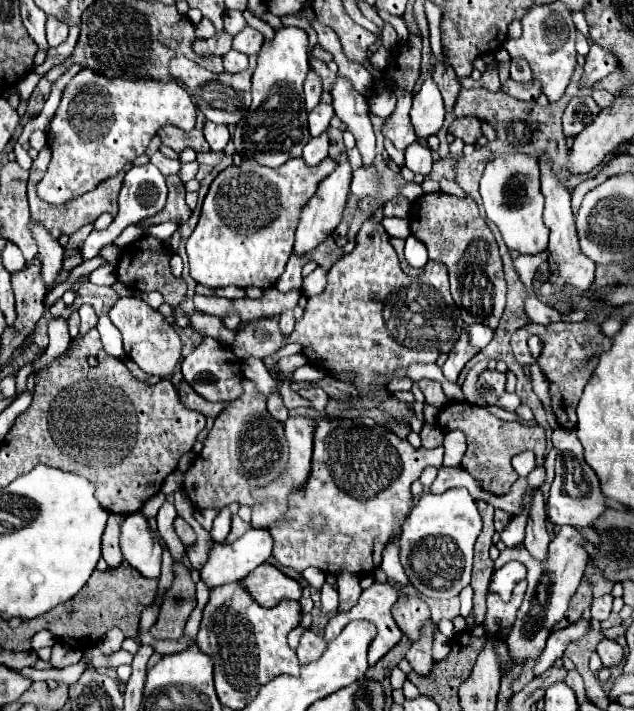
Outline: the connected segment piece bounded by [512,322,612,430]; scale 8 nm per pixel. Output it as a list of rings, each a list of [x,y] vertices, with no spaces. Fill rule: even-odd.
[[[554,322],[554,324],[546,324],[546,326],[528,324],[526,328],[520,328],[520,330],[516,330],[516,334],[512,334],[512,350],[514,350],[518,364],[530,366],[536,362],[540,366],[540,370],[544,372],[544,376],[548,378],[552,410],[556,414],[558,424],[566,430],[574,430],[574,426],[576,426],[576,404],[578,404],[582,390],[584,390],[586,382],[590,380],[594,368],[598,366],[600,354],[610,350],[610,346],[612,346],[612,338],[604,336],[600,324],[592,324],[592,322]],[[534,334],[544,344],[538,360],[532,356],[530,348],[526,344],[526,340]]]

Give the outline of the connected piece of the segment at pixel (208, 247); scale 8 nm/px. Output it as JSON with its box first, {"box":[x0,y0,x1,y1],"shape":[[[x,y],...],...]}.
{"box":[186,158,336,288],"shape":[[[290,158],[286,164],[278,168],[260,166],[252,160],[242,160],[240,166],[228,166],[222,170],[214,182],[202,204],[202,214],[198,226],[194,228],[192,236],[186,242],[186,254],[190,264],[190,276],[210,288],[224,288],[224,286],[238,286],[238,288],[272,288],[276,280],[282,276],[286,262],[292,254],[294,246],[294,232],[300,220],[300,212],[308,198],[312,198],[318,190],[318,184],[332,174],[336,162],[332,158],[324,158],[318,166],[308,166],[302,158]]]}

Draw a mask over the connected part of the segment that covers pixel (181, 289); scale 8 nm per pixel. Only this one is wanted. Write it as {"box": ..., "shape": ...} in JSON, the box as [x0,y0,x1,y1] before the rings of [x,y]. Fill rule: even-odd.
{"box":[116,236,186,306],"shape":[[[142,236],[140,240],[136,240],[140,246],[134,246],[130,250],[126,250],[118,262],[118,268],[116,268],[116,274],[118,274],[118,280],[122,284],[126,284],[128,288],[132,290],[140,290],[140,292],[152,292],[152,290],[158,290],[162,296],[164,296],[164,302],[170,304],[170,306],[180,306],[180,302],[186,298],[186,282],[184,278],[176,278],[172,276],[170,268],[168,268],[168,262],[170,262],[170,256],[172,252],[164,248],[164,244],[154,238],[154,236]]]}

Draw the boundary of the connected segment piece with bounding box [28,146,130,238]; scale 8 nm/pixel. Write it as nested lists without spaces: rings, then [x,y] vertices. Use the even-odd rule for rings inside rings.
[[[46,146],[44,150],[40,150],[38,158],[34,160],[34,164],[32,164],[32,168],[30,168],[30,178],[28,178],[28,202],[30,202],[32,218],[34,218],[34,220],[38,220],[40,224],[44,224],[44,226],[46,226],[46,230],[48,230],[54,238],[58,238],[58,236],[62,236],[62,234],[68,234],[68,236],[70,236],[70,234],[74,234],[74,232],[76,232],[76,230],[80,230],[82,226],[92,224],[92,222],[94,222],[100,214],[104,214],[104,212],[108,212],[108,214],[116,216],[116,210],[118,210],[116,200],[118,200],[118,194],[120,194],[120,188],[122,188],[124,174],[126,174],[126,170],[130,168],[130,164],[126,164],[126,168],[122,168],[122,172],[120,172],[118,176],[108,178],[106,182],[98,184],[98,188],[96,188],[94,192],[86,192],[86,194],[78,196],[76,200],[72,200],[72,202],[68,202],[68,204],[64,204],[64,206],[54,206],[54,204],[44,202],[44,200],[42,200],[42,198],[38,198],[38,194],[36,194],[36,184],[42,180],[42,176],[44,176],[44,172],[46,172],[48,162],[50,162],[50,150],[48,150],[48,146]]]

